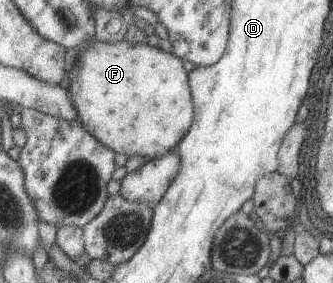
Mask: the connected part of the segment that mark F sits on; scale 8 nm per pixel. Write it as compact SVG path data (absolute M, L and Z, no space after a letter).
M93 40L79 51L73 68L68 72L69 95L77 107L79 120L101 143L117 153L129 157L150 157L155 159L167 155L183 141L192 128L196 116L190 72L185 63L174 52L167 53L158 46L145 43L131 43L121 40L113 43Z

